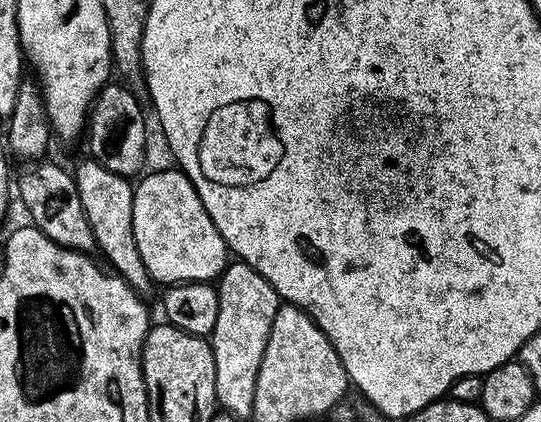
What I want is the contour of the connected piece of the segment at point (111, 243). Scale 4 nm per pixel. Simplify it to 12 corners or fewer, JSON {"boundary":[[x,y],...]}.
{"boundary":[[99,160],[74,168],[96,248],[143,293],[134,184]]}

